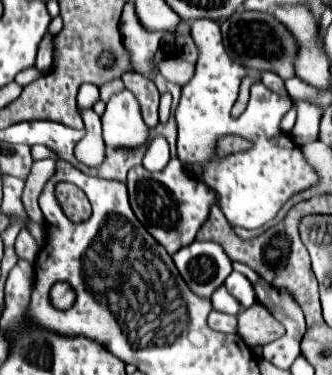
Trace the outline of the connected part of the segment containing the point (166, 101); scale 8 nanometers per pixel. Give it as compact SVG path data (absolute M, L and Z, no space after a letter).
M162 94L159 105L159 120L162 123L167 122L171 114L172 96L171 94Z

